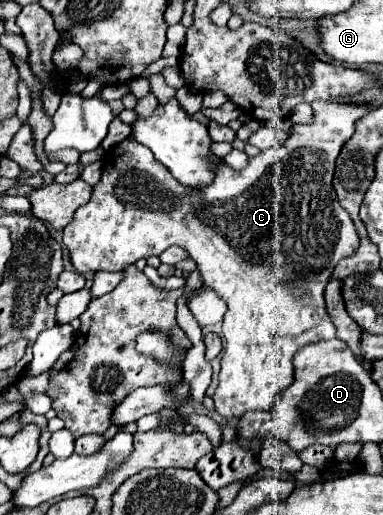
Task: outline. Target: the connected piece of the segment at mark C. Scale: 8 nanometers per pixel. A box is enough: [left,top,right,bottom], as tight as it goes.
[64,102,366,420]

